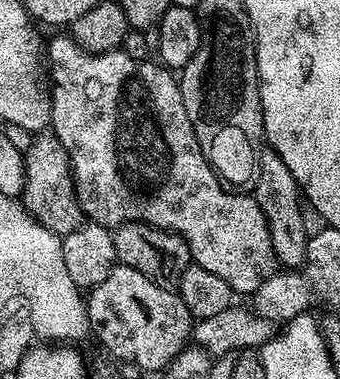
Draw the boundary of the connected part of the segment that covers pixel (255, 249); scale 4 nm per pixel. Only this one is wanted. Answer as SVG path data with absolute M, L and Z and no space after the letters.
M66 39L65 60L57 64L57 69L51 72L51 93L53 103L52 123L61 131L60 143L65 145L67 154L71 156L71 166L73 167L73 185L77 191L77 201L82 213L92 223L104 224L106 228L112 230L120 224L131 220L139 220L146 224L153 225L154 228L168 228L171 232L176 232L178 236L185 239L185 245L189 247L189 255L192 263L203 266L203 270L211 270L211 274L219 274L227 286L231 286L234 294L252 294L256 288L263 286L263 282L272 276L278 267L277 255L271 246L271 234L267 230L267 218L263 218L263 210L259 210L256 200L252 195L243 193L241 190L230 190L223 186L213 167L205 160L201 152L199 142L195 138L195 130L191 126L191 118L187 118L187 110L183 106L183 94L178 77L170 69L146 58L136 60L131 58L124 50L114 50L111 52L87 52L76 40Z

